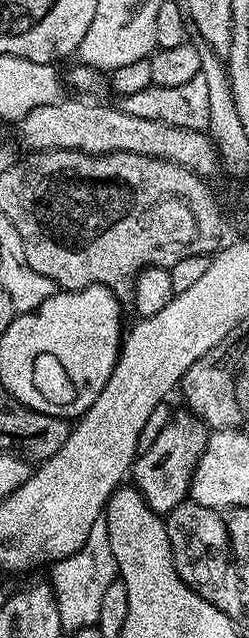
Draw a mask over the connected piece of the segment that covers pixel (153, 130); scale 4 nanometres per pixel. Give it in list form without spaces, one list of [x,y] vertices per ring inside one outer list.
[[[80,97],[72,98],[76,99],[65,98],[34,109],[26,118],[19,120],[20,139],[28,146],[29,152],[138,153],[155,159],[169,159],[171,163],[182,165],[201,177],[209,177],[218,168],[216,145],[203,131],[171,127],[162,121],[146,121],[146,117],[134,117],[119,106],[103,107],[100,103],[83,103]]]

